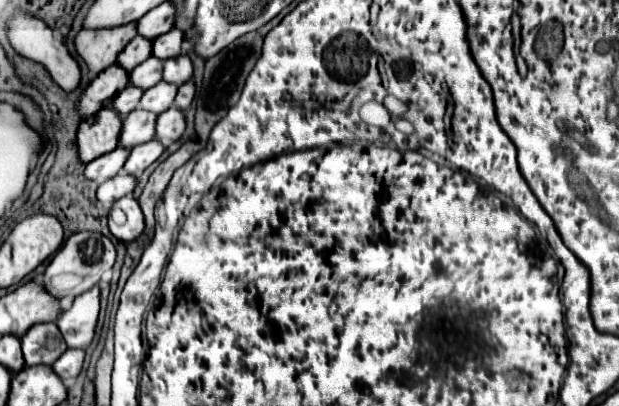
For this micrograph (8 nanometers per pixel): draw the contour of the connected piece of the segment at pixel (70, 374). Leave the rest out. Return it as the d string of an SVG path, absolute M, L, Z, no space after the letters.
M68 349L54 365L52 369L62 377L62 379L76 379L82 371L84 365L84 349Z

